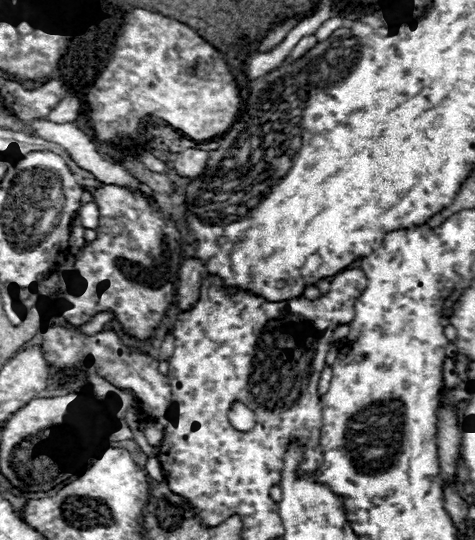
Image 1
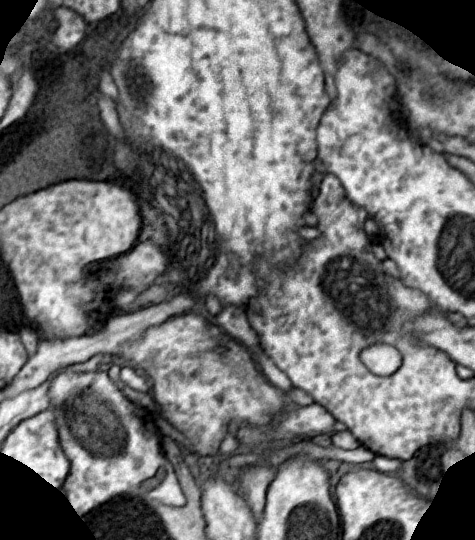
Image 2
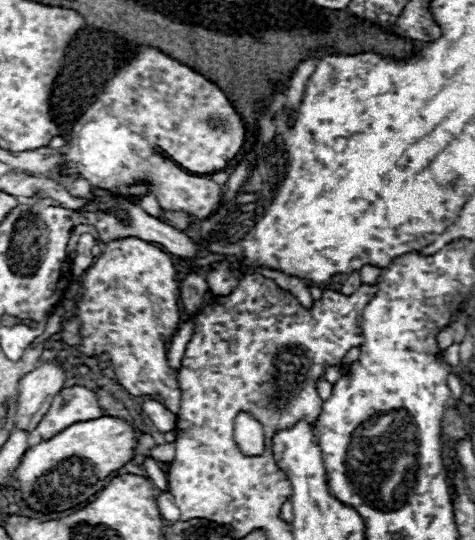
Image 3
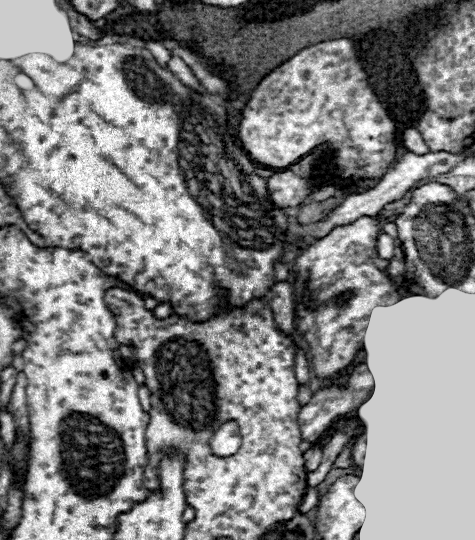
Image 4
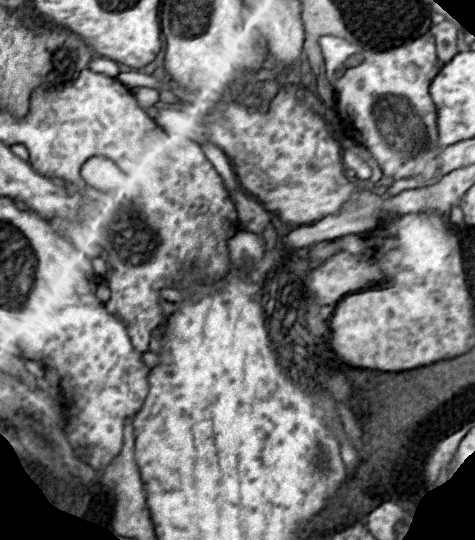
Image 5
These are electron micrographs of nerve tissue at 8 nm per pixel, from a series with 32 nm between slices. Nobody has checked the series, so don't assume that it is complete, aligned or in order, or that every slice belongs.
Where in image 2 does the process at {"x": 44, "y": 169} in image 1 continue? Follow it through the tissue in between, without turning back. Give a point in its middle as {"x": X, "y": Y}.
{"x": 113, "y": 447}

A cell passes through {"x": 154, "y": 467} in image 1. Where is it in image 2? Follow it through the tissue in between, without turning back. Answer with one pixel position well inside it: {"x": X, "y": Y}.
{"x": 383, "y": 463}

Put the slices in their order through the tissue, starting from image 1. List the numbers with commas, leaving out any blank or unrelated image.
1, 4, 2, 5, 3

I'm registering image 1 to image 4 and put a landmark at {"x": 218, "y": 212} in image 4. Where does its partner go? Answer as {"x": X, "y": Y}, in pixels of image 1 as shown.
{"x": 258, "y": 189}

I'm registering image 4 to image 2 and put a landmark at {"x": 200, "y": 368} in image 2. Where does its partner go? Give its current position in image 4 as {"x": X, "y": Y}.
{"x": 338, "y": 297}

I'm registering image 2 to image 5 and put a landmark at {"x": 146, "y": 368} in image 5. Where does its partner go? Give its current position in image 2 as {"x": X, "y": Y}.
{"x": 321, "y": 157}

